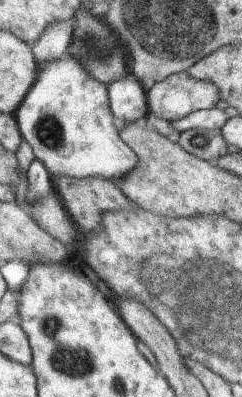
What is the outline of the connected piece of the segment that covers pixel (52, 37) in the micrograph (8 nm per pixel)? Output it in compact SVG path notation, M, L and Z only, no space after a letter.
M75 18L68 22L52 23L40 40L30 45L40 65L54 63L69 54L74 27Z

